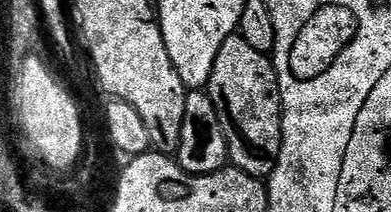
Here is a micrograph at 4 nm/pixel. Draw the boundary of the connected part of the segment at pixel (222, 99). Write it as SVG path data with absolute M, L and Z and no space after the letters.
M240 35L226 38L222 50L218 50L206 91L224 121L229 161L251 176L271 176L284 145L280 79L275 63L265 53L254 50Z

